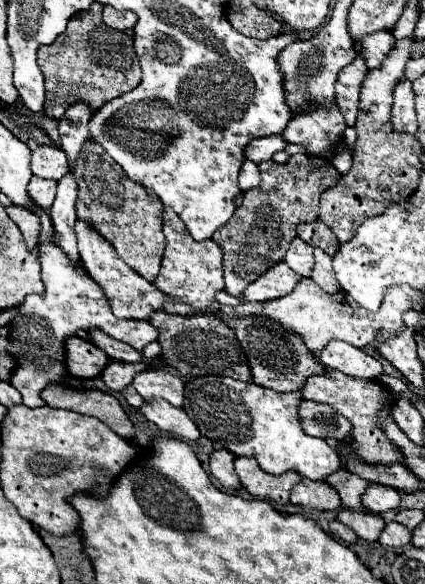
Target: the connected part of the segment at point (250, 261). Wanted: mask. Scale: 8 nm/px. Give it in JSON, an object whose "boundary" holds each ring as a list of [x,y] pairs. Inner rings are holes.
{"boundary":[[[307,153],[291,155],[287,163],[279,165],[273,159],[259,163],[261,183],[243,193],[243,203],[233,217],[213,233],[213,241],[223,249],[225,291],[241,297],[241,291],[263,275],[273,263],[285,257],[289,241],[297,235],[295,227],[301,221],[315,221],[319,215],[319,195],[325,187],[333,187],[341,173],[329,159],[317,159]]]}

